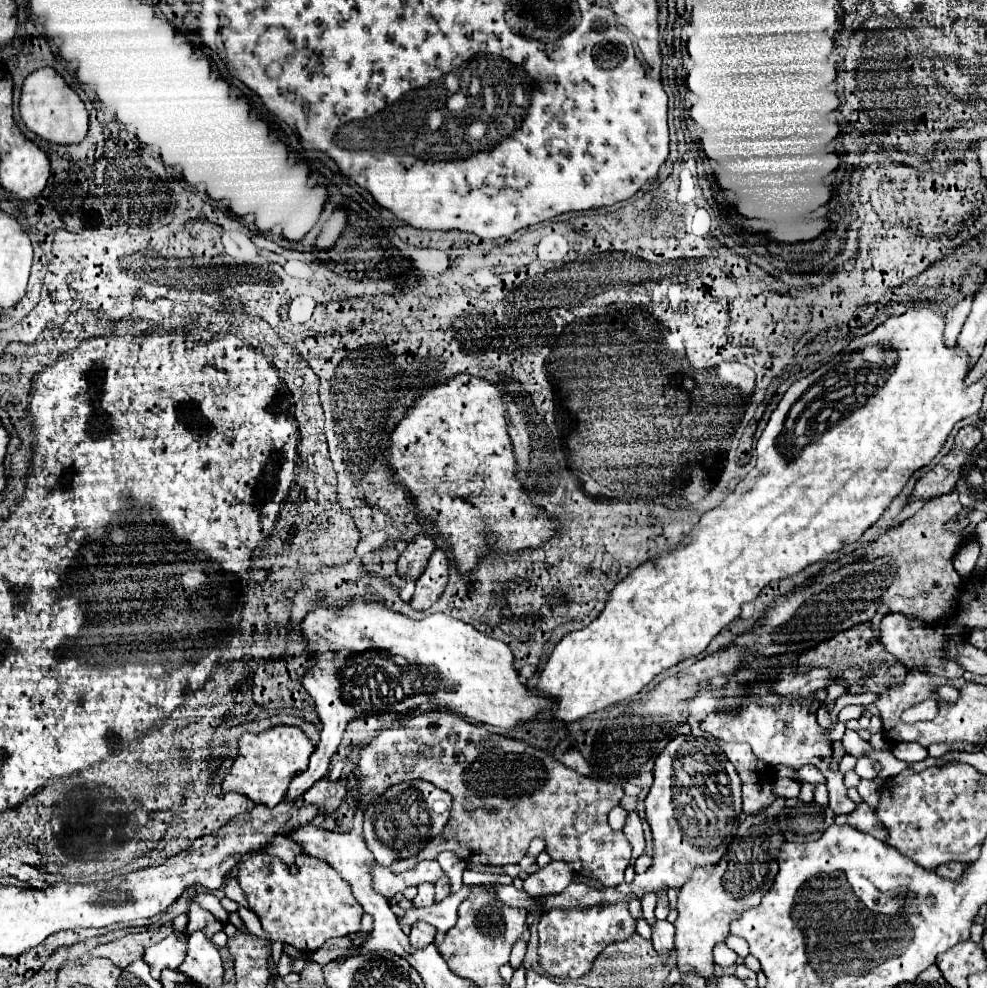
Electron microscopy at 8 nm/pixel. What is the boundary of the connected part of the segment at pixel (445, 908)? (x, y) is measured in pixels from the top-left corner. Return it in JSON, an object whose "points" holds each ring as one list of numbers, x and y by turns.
{"points":[[463,886,457,894,449,894,443,902,427,906,427,908,409,908,405,910,405,916,399,918,401,928,413,926,415,922,427,922,433,924,439,932,447,932,457,922,457,906,469,896,471,886]]}

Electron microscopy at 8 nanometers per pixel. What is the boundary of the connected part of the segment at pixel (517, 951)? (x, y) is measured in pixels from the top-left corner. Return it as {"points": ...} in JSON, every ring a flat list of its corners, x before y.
{"points":[[517,940,517,944,513,946,513,950,511,950,511,962,509,962,513,970,517,970,517,968,521,966,521,962,523,962,523,956,525,956,525,948,527,948,525,940]]}

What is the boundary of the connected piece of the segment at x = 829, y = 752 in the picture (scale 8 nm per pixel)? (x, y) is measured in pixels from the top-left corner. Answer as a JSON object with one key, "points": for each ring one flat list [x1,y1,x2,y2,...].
{"points":[[767,668,763,672,767,676,767,682,751,684,749,694,745,696,745,704,739,712,721,712,721,714,709,714,701,722,701,730,707,734,715,736,721,742,747,742,753,748,753,754,763,760,765,764,777,766,785,764,791,768,801,768,803,764,813,764,823,772,827,778,827,788,829,788,829,806,835,810,835,814,851,814,855,810,855,802,849,800,847,788,843,784,843,774,835,774,829,770,831,758,833,758,833,746,825,738,823,728,817,724,815,714,809,714,809,704,813,698,825,700,827,692,819,690,815,692,809,700,805,702,787,702,781,700,781,696,771,694,773,688,773,678,779,676,779,668]]}

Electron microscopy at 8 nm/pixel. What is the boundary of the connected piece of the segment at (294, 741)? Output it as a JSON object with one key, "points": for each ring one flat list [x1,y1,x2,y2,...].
{"points":[[277,726,259,736,243,734,239,742,239,756,221,786,223,794,239,792,255,804,267,804,267,808,273,808,283,800,289,780,299,772,307,770,309,756,313,750,315,746,297,726]]}

